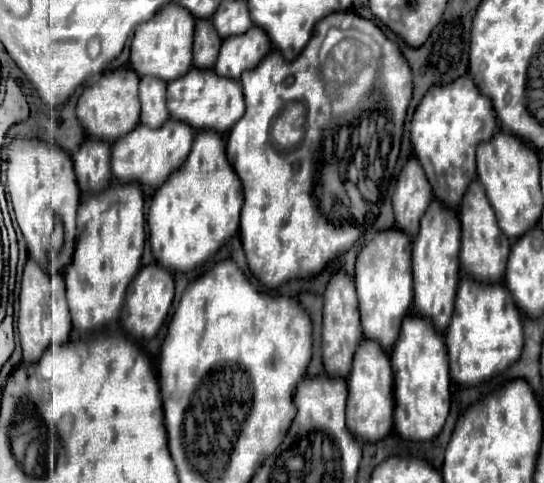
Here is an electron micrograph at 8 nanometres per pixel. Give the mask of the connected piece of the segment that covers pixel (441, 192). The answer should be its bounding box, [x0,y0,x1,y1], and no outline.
[410,73,496,209]

